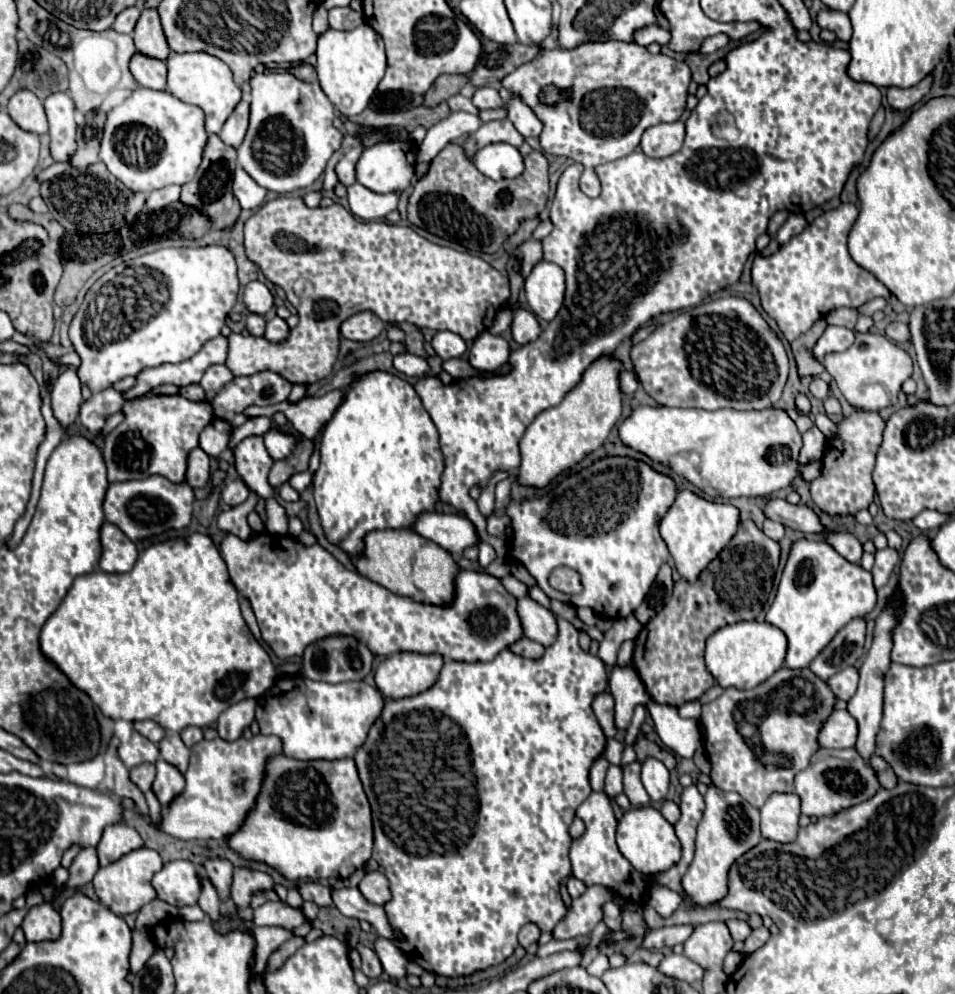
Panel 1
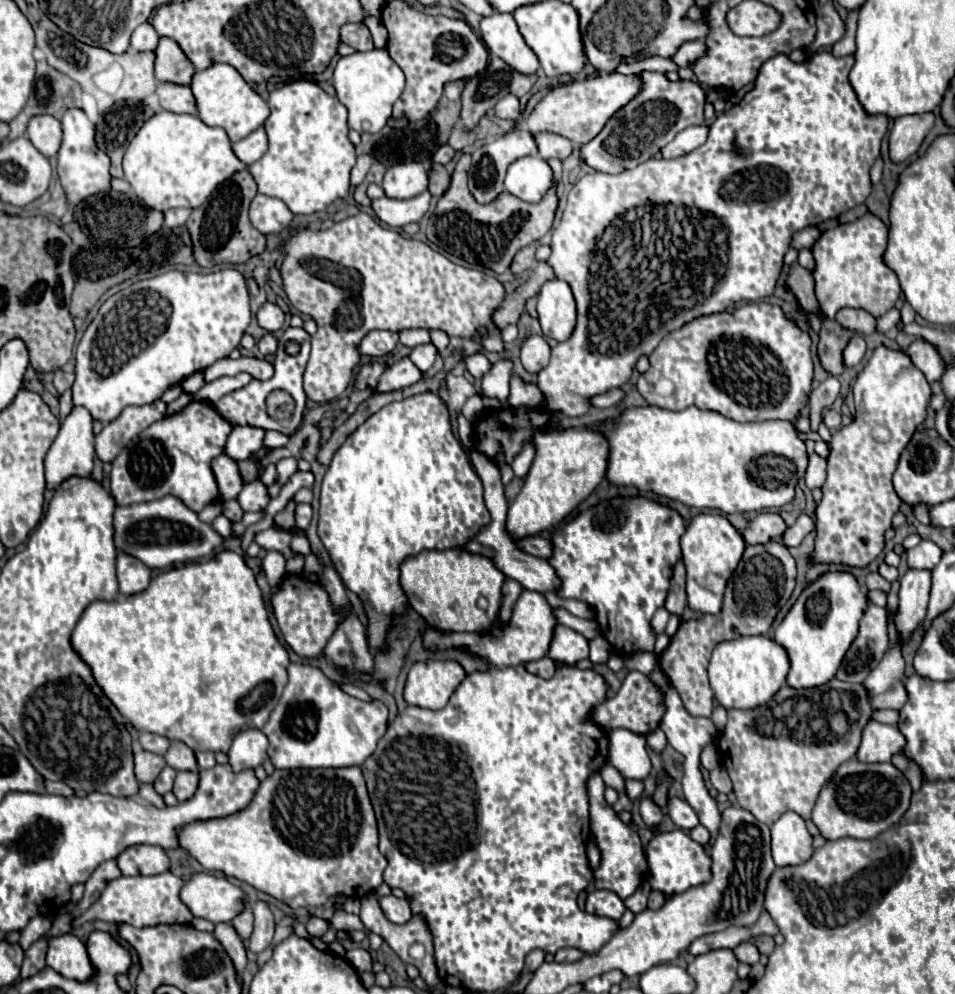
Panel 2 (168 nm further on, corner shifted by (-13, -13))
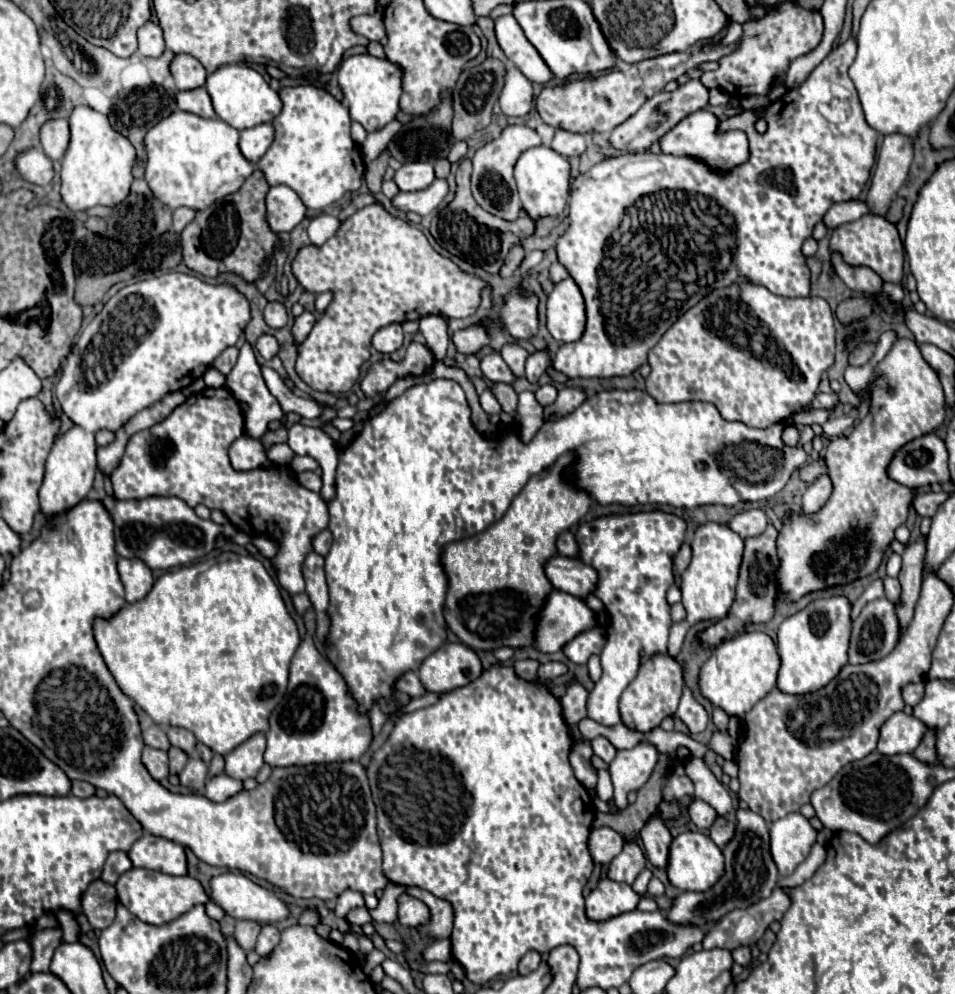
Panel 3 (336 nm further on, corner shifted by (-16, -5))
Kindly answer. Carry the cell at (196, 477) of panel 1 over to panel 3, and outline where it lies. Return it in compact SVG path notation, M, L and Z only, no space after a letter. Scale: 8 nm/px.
M240 436L230 446L230 462L236 470L254 470L266 462L266 448L252 436Z

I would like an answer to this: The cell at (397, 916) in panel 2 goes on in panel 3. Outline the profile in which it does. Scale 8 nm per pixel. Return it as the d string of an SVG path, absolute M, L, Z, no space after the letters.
M402 894L398 898L398 920L400 920L400 924L412 926L412 928L424 926L430 920L428 906L424 902L416 900L416 898L410 898L410 896Z

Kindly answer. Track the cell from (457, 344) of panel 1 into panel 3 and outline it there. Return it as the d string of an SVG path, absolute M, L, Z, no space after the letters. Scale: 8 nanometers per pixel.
M490 352L482 358L482 372L490 382L508 382L508 384L516 382L510 368L502 360L502 356L496 354L496 352Z

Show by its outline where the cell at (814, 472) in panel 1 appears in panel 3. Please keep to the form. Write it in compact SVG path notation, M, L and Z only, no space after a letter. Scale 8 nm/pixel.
M824 474L824 476L820 476L820 480L816 480L814 484L808 486L804 500L802 500L804 514L820 510L824 506L824 502L830 498L830 494L832 494L832 480L828 474Z

